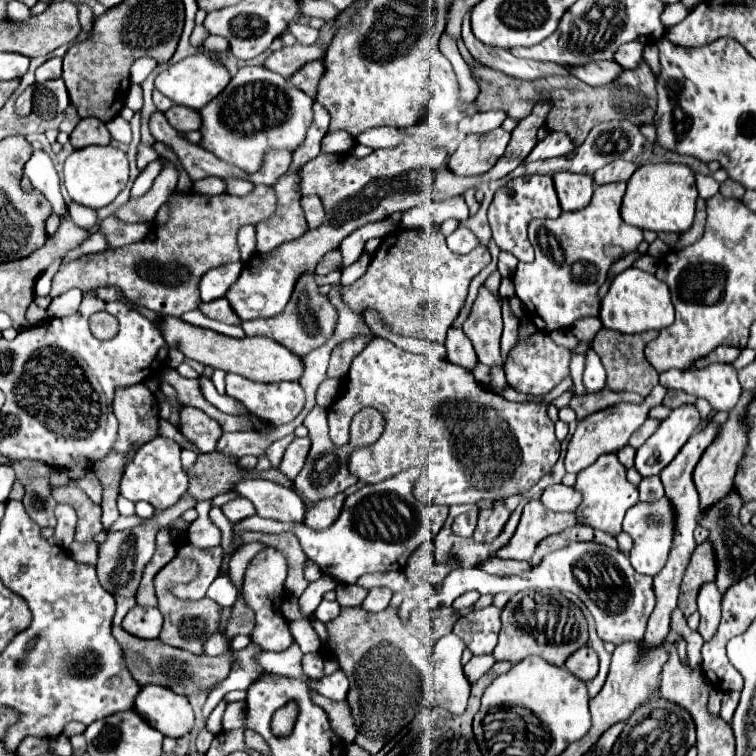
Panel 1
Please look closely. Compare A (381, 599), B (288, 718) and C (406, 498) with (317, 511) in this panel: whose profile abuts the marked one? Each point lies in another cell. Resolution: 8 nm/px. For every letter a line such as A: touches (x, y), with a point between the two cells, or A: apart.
A: apart
B: apart
C: touches (330, 524)

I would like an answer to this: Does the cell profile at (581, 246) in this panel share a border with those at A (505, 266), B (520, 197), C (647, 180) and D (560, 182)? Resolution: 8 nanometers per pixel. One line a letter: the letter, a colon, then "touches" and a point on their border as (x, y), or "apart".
A: touches (515, 268)
B: touches (529, 240)
C: touches (622, 217)
D: touches (581, 207)

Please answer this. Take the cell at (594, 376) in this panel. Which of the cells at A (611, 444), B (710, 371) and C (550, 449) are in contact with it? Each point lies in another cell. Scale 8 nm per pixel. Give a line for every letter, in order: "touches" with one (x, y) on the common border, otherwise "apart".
A: apart
B: apart
C: apart

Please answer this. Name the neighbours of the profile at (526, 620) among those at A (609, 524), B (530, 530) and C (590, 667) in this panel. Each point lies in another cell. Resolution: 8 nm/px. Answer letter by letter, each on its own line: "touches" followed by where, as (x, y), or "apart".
A: apart
B: apart
C: touches (574, 651)

